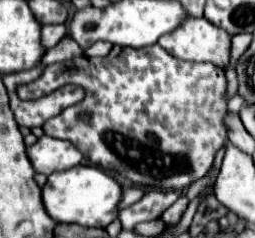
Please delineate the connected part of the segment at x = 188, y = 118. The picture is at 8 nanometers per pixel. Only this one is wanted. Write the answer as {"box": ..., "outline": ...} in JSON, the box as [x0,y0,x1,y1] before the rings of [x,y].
{"box":[17,43,227,191],"outline":[[[157,43],[141,49],[115,45],[103,59],[89,59],[85,55],[79,55],[61,63],[47,65],[39,79],[27,85],[19,85],[17,93],[23,101],[33,101],[49,95],[51,91],[67,83],[81,85],[87,95],[81,103],[71,105],[57,117],[45,121],[45,135],[71,141],[95,165],[121,173],[137,187],[175,191],[189,187],[193,181],[201,179],[209,171],[215,153],[227,141],[227,79],[225,71],[213,63],[193,63],[177,59]]]}

